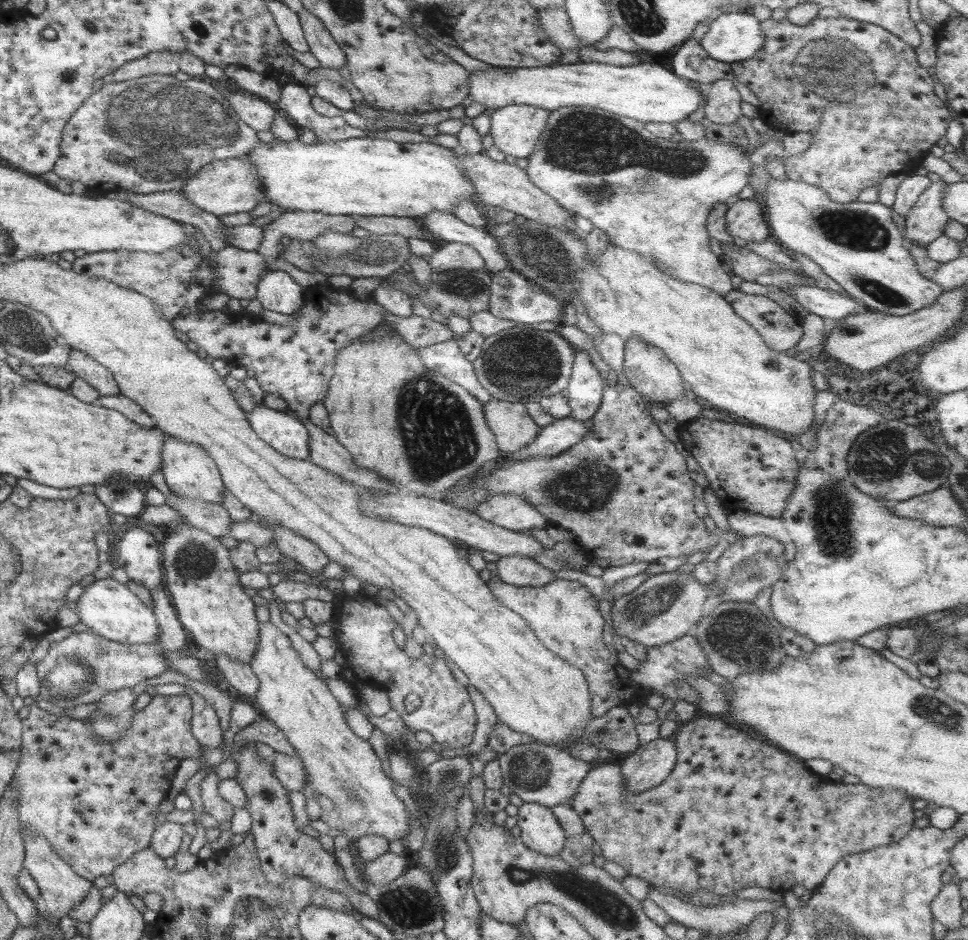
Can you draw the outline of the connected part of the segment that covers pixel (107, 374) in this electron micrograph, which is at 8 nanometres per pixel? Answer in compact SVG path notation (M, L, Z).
M72 348L67 366L77 377L83 378L102 396L120 395L120 389L111 372L88 353Z

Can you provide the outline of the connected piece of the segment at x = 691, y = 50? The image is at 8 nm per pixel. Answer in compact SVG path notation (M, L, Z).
M694 39L686 40L672 58L672 72L678 76L699 82L702 87L713 83L715 80L730 80L739 90L740 99L750 102L756 107L762 105L757 94L741 83L730 68L730 63L714 60L706 54L700 43Z

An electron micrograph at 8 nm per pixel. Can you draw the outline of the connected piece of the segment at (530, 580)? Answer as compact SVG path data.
M520 555L502 556L496 561L498 576L502 582L514 586L540 587L550 584L556 577L530 557Z

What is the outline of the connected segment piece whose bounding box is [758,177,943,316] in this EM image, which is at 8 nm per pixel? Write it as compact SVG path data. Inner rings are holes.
M791 178L770 179L768 191L758 199L768 214L768 224L772 234L781 240L781 246L791 254L804 254L814 260L826 276L835 280L864 309L887 313L894 316L916 312L929 307L942 293L943 288L918 272L914 257L908 250L906 238L894 225L891 210L878 202L839 203L821 188Z

